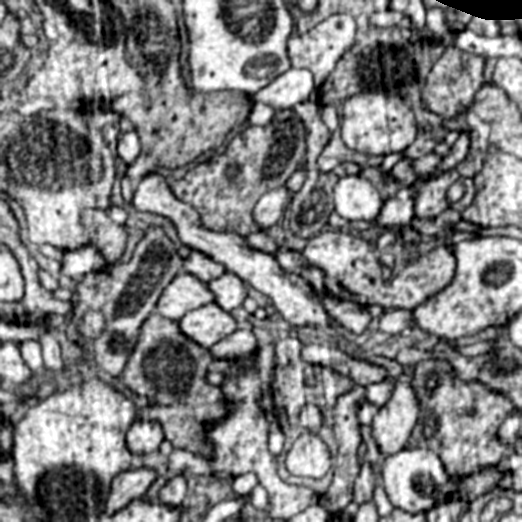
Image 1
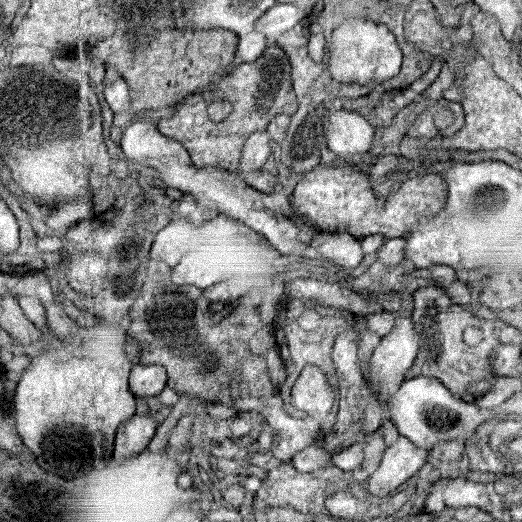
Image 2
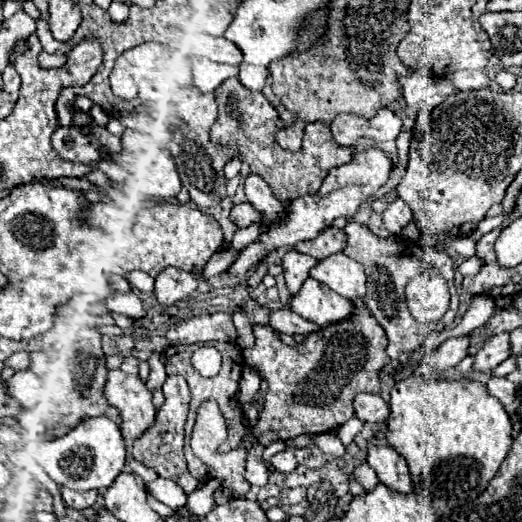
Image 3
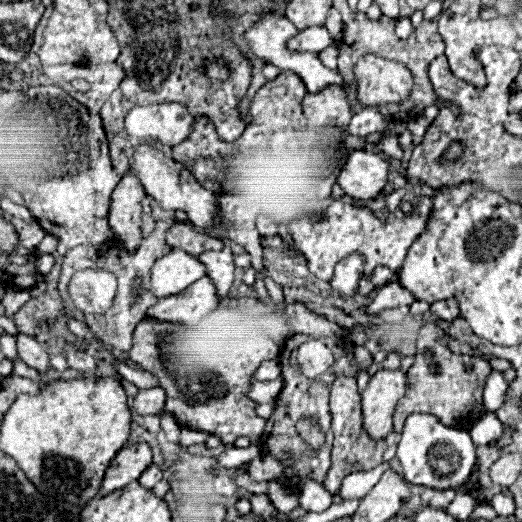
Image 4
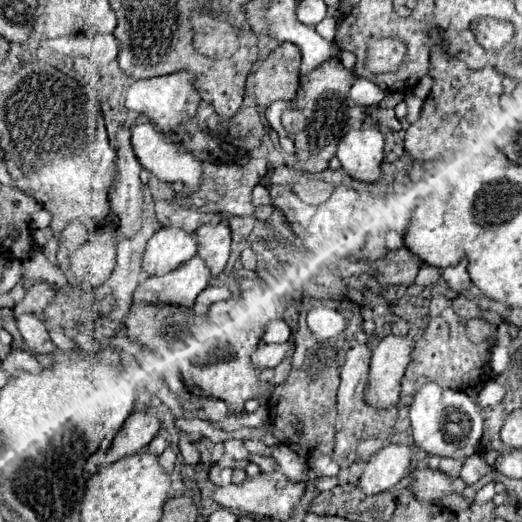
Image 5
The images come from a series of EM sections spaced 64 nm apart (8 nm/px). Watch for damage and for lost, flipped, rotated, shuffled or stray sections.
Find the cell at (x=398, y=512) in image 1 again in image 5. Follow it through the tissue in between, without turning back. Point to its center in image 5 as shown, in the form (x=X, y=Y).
(x=382, y=472)

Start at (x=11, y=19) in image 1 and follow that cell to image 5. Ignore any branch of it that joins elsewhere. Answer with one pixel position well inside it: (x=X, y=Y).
(x=7, y=4)

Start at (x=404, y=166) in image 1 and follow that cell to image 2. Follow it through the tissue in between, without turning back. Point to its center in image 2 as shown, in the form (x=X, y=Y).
(x=387, y=110)

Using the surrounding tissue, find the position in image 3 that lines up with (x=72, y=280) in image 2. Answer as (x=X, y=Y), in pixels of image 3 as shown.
(x=444, y=304)

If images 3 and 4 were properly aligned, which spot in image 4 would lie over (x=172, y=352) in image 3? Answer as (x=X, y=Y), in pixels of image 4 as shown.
(x=347, y=345)

